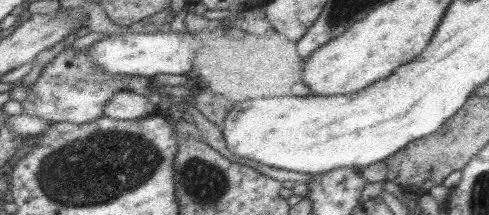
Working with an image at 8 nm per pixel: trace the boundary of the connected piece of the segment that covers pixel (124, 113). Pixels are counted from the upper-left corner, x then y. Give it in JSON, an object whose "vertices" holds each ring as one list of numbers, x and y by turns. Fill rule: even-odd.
{"vertices":[[123,90,123,92,115,94,115,98,108,103,106,109,104,109,104,115,121,120,141,119,147,117,149,113,151,113,152,116,157,116,158,114,153,114,155,109,159,109,158,106,155,106,153,101,149,101,144,95]]}

